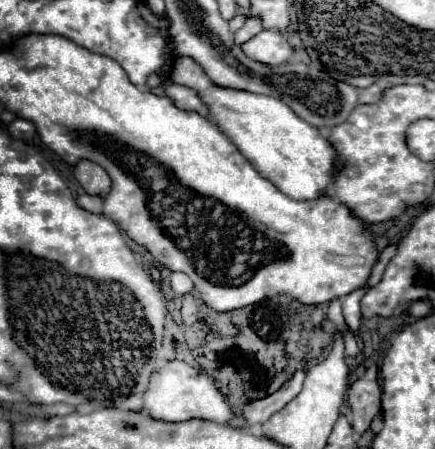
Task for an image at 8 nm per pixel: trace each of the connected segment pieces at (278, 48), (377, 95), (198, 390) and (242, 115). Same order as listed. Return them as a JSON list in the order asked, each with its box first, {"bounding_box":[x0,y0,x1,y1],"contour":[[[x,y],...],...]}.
[{"bounding_box":[241,29,293,65],"contour":[[[263,29],[261,33],[245,41],[241,49],[249,59],[265,65],[281,65],[293,55],[287,39],[277,29]]]},{"bounding_box":[359,85,381,103],"contour":[[[371,85],[367,89],[361,89],[359,91],[359,103],[377,103],[381,99],[381,89],[379,85]]]},{"bounding_box":[143,361,231,423],"contour":[[[167,361],[161,369],[151,373],[149,387],[143,393],[143,409],[149,417],[157,421],[189,421],[205,419],[213,423],[227,423],[231,419],[231,409],[223,399],[223,393],[213,385],[213,381],[199,369],[183,361]]]},{"bounding_box":[171,55,337,199],"contour":[[[179,55],[173,61],[171,79],[177,85],[197,91],[203,105],[209,109],[209,121],[213,121],[239,153],[287,197],[315,199],[325,193],[337,163],[335,151],[327,139],[319,137],[315,127],[301,121],[301,117],[297,117],[281,99],[219,87],[207,77],[205,69],[195,59],[185,55]]]}]

